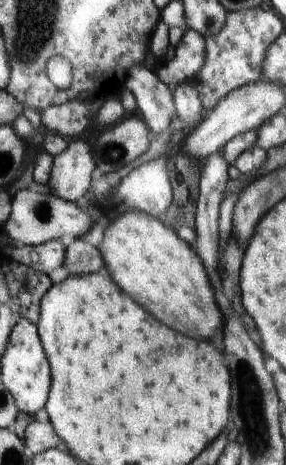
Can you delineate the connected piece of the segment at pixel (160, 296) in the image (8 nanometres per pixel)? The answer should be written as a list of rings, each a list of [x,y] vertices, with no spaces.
[[[128,211],[124,214],[115,214],[110,219],[110,224],[104,228],[104,238],[98,246],[106,268],[110,268],[110,276],[114,284],[118,284],[136,304],[156,316],[162,324],[170,326],[184,334],[184,312],[186,312],[186,336],[210,340],[222,328],[222,314],[216,306],[214,288],[206,278],[206,268],[202,258],[196,254],[184,240],[177,236],[177,232],[167,223],[156,217],[149,216],[139,211]]]

